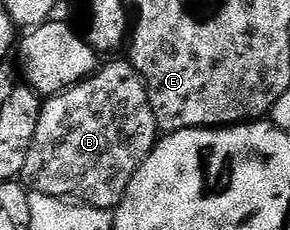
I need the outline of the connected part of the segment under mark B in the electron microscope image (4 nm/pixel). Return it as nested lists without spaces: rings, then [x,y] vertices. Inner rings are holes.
[[[128,61],[125,62],[113,62],[110,66],[102,65],[100,69],[94,73],[92,78],[86,78],[85,81],[81,82],[77,86],[73,86],[69,90],[63,91],[62,94],[54,94],[52,97],[48,99],[41,107],[41,115],[39,116],[39,124],[37,125],[37,131],[35,132],[35,143],[39,147],[39,154],[41,150],[41,163],[37,166],[37,186],[35,186],[36,193],[38,194],[46,194],[47,196],[51,196],[52,198],[63,198],[66,200],[76,200],[87,206],[94,206],[95,208],[99,208],[100,210],[112,211],[114,208],[120,206],[121,201],[125,199],[125,193],[127,192],[127,188],[131,184],[131,180],[135,176],[135,172],[141,166],[141,163],[145,161],[145,157],[153,150],[153,147],[157,145],[159,141],[159,131],[157,129],[157,117],[153,115],[153,103],[149,100],[149,87],[146,86],[144,78],[142,78],[139,71],[134,68]]]

